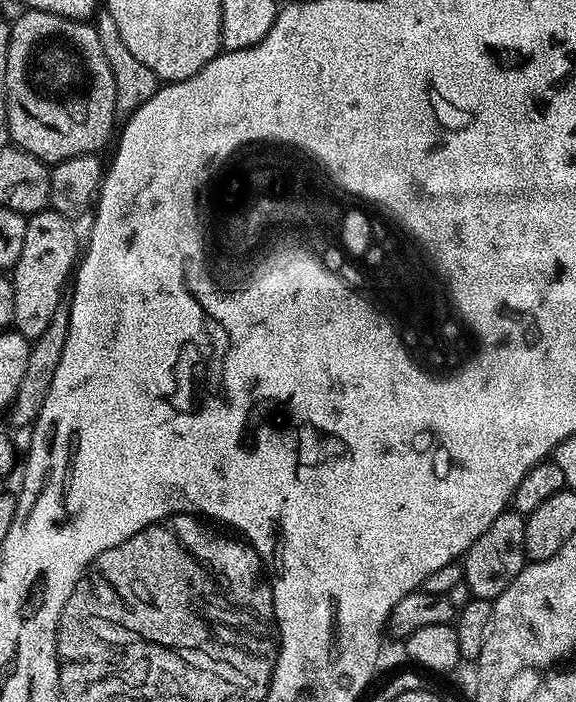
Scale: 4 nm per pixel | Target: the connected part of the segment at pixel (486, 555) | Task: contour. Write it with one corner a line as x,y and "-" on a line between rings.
505,510
488,524
477,540
472,542
462,557
464,583
470,586
473,597
477,600
494,601
518,578
518,574
528,560
526,554
526,519
515,510

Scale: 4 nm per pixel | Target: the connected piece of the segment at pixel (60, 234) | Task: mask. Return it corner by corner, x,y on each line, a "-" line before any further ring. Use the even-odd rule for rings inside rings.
51,210
33,212
28,216
26,226
26,243
22,245
22,258
18,258
10,275
14,286
14,328
23,334
29,342
36,340
50,326
50,318
54,318
54,310
65,299
70,277
78,263
78,248
76,252
76,232
72,229
73,221
67,216

